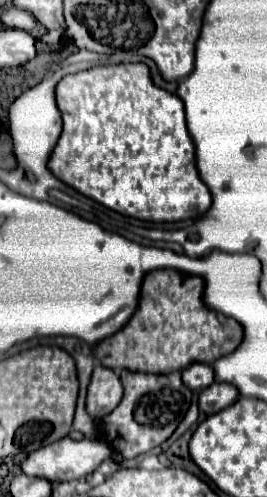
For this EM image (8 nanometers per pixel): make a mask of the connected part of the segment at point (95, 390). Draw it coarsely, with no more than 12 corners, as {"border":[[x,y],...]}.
{"border":[[95,366],[85,400],[93,420],[119,404],[123,386],[109,368]]}

